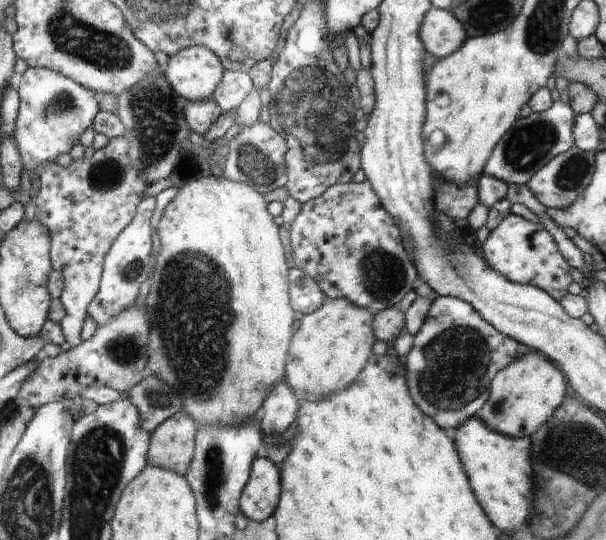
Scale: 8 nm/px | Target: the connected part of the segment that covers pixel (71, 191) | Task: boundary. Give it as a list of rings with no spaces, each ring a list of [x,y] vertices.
[[[112,138],[105,148],[97,151],[90,159],[83,157],[73,161],[68,168],[63,168],[57,163],[49,163],[35,174],[30,194],[37,208],[38,221],[52,233],[53,266],[57,270],[64,271],[66,285],[62,301],[68,315],[60,326],[72,348],[77,348],[84,343],[83,327],[85,321],[90,319],[89,311],[93,301],[100,295],[109,249],[121,231],[135,218],[137,207],[145,198],[146,187],[144,176],[130,165],[128,144],[124,138]]]

